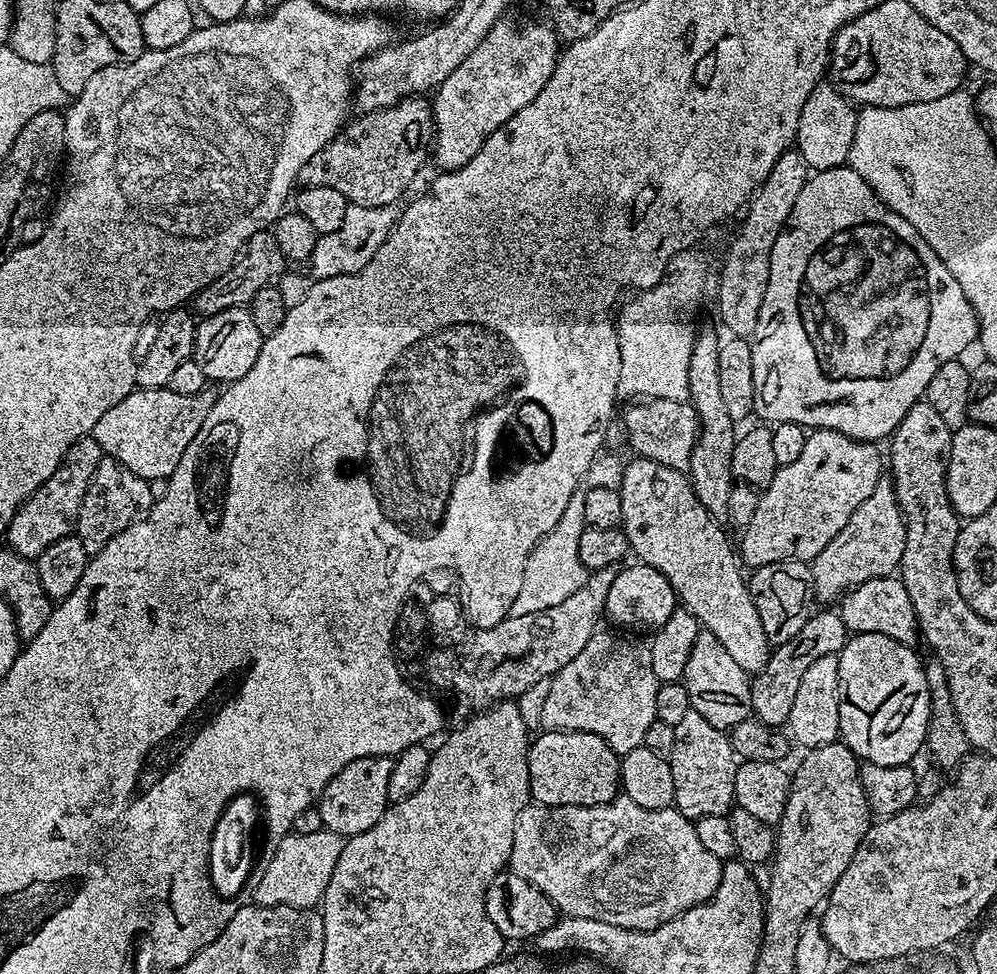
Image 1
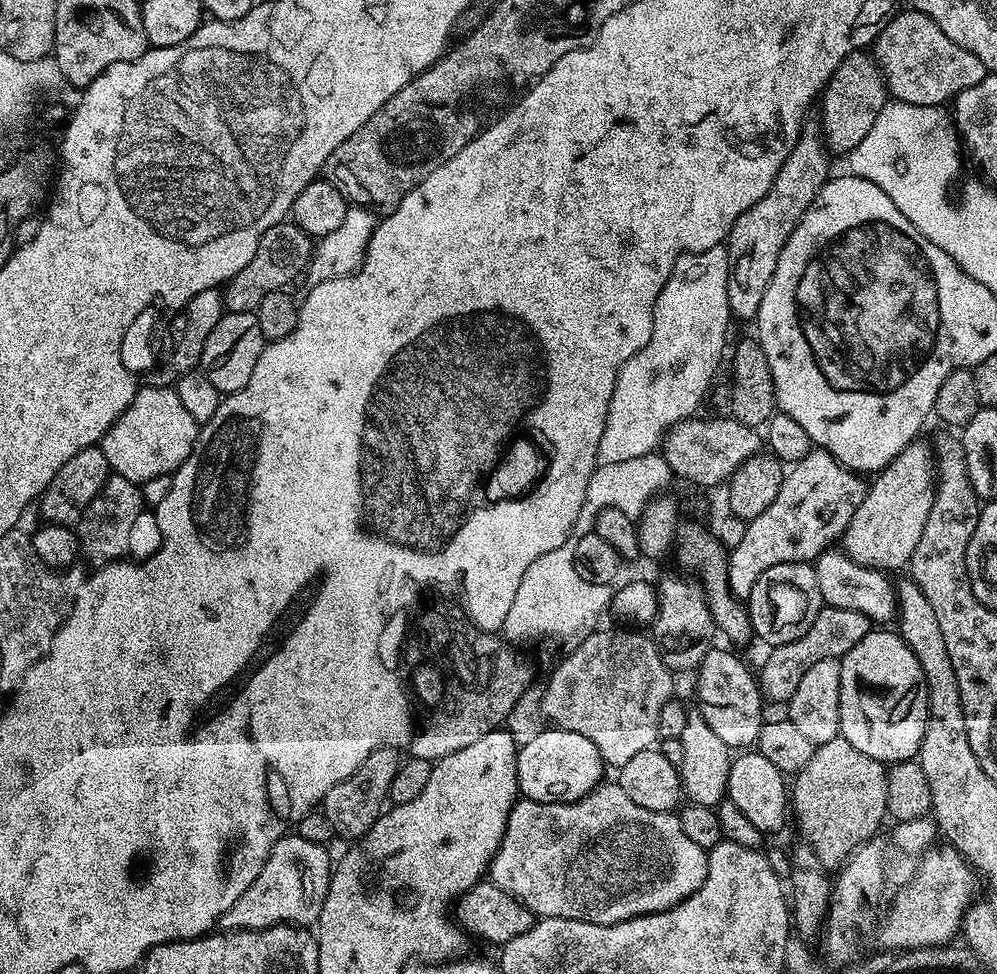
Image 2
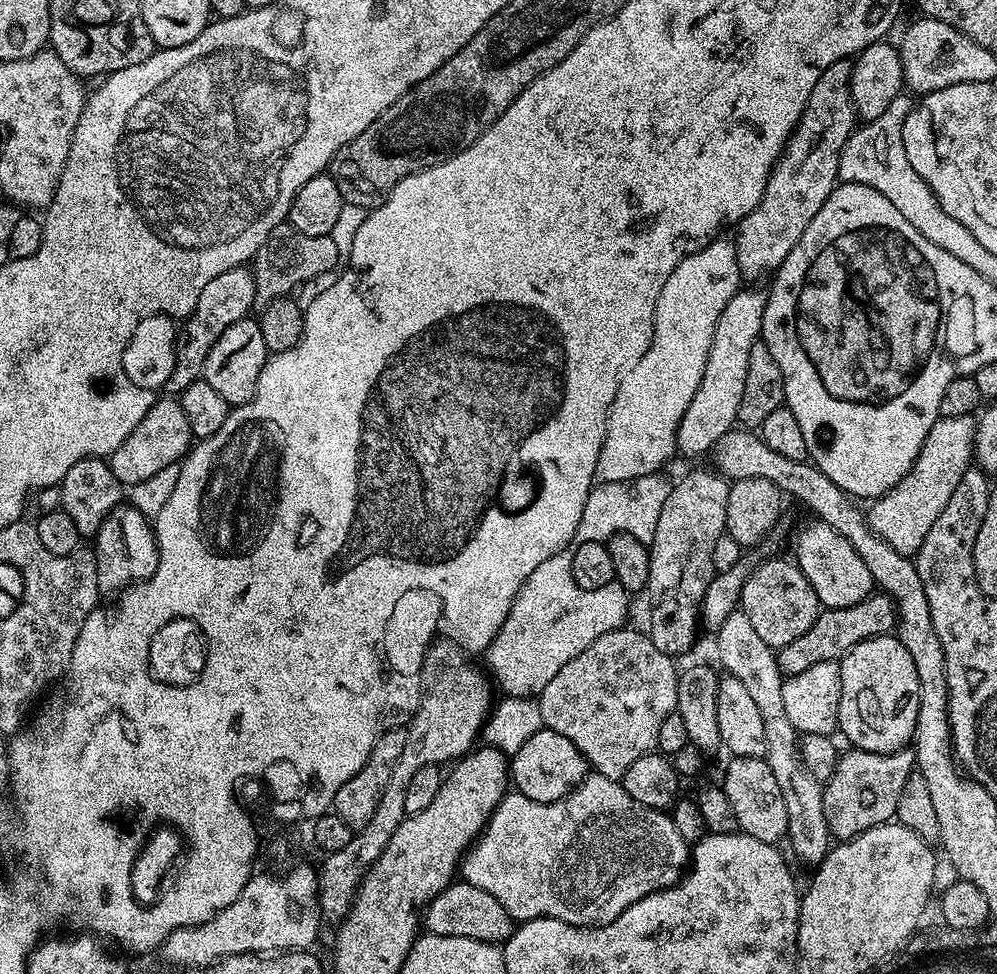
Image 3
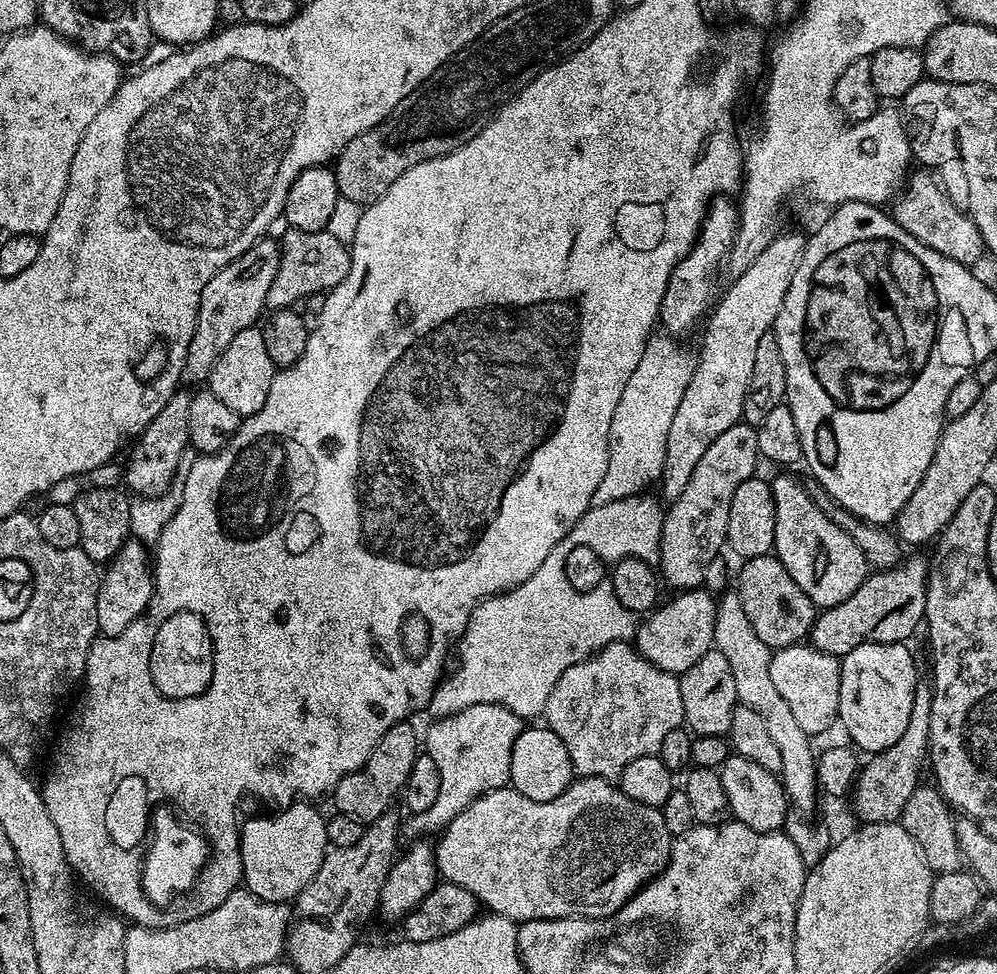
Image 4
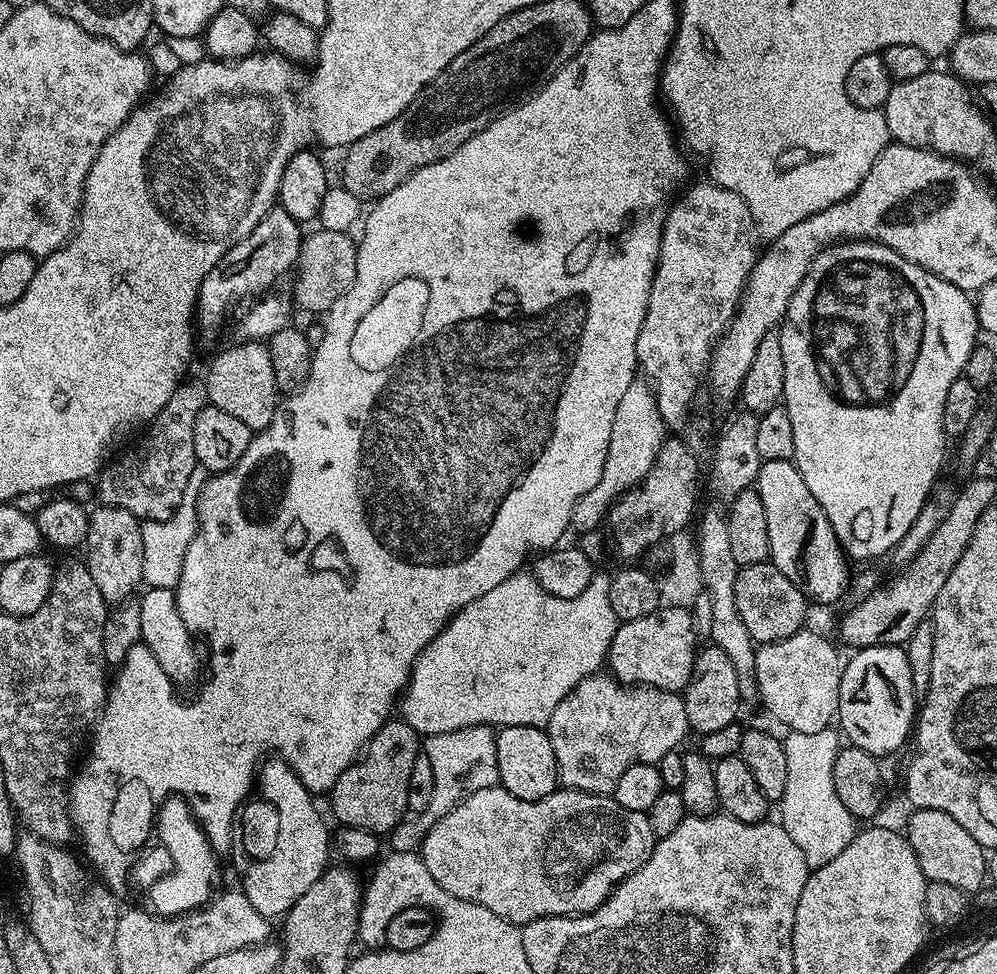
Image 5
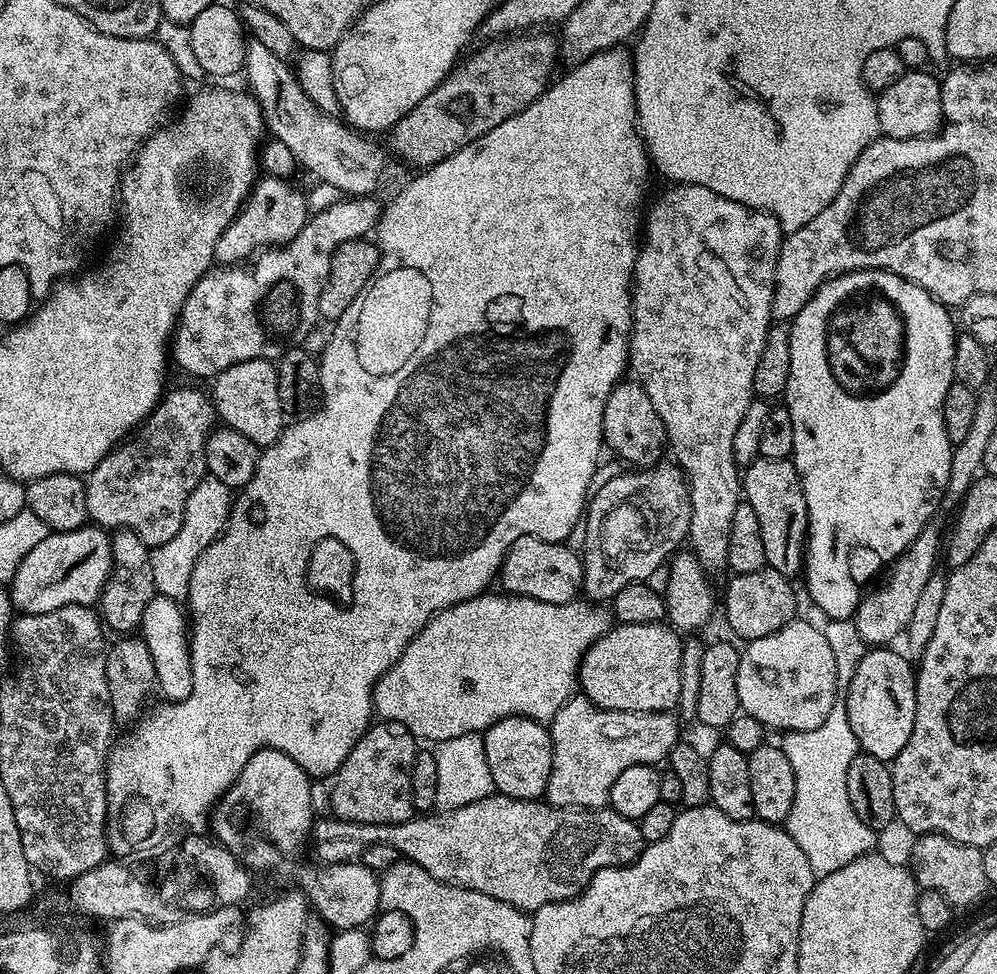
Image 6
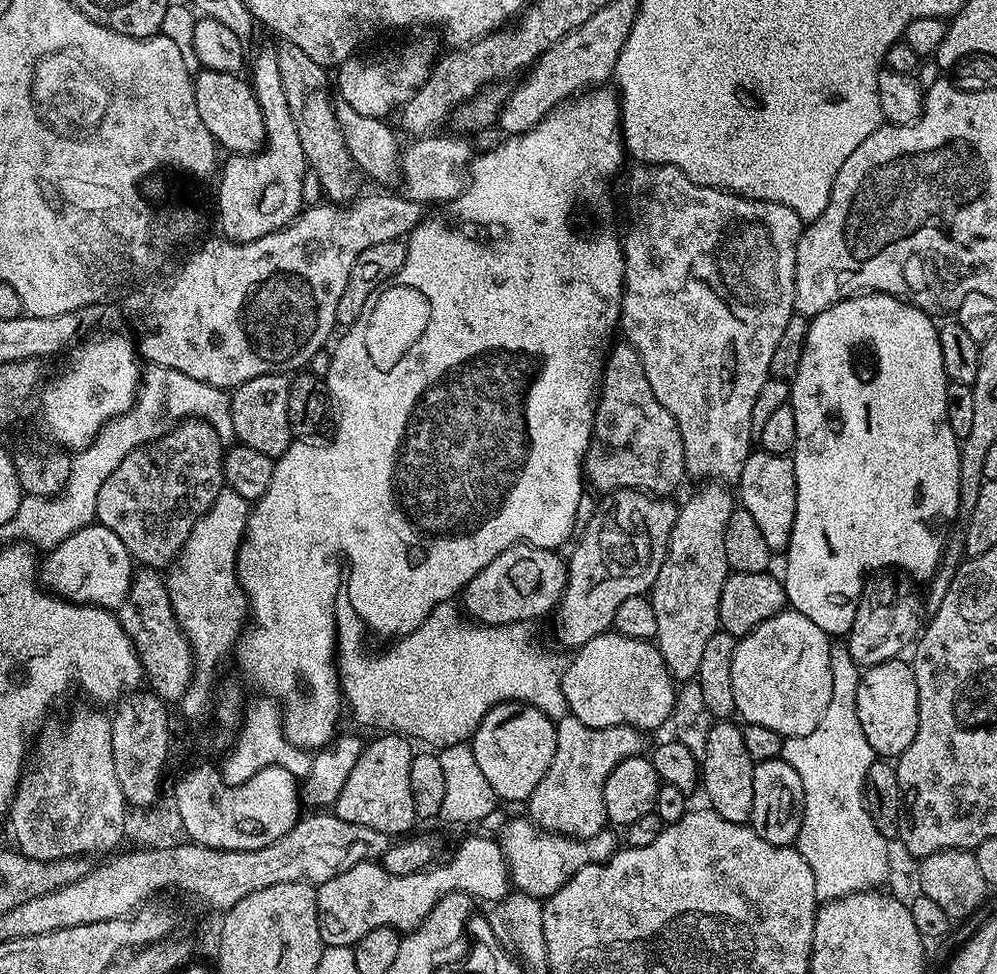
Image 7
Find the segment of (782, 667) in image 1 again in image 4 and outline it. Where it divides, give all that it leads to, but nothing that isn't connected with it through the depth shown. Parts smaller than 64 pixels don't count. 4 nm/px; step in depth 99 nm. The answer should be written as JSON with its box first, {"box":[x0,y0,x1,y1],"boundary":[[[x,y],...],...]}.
{"box":[810,556,929,658],"boundary":[[[912,556],[901,559],[895,568],[882,568],[869,574],[862,586],[846,598],[846,602],[838,602],[838,606],[825,608],[816,617],[812,624],[810,633],[811,647],[819,652],[825,652],[831,656],[842,658],[850,654],[863,644],[902,644],[911,641],[911,636],[915,634],[916,627],[921,627],[926,610],[926,594],[928,593],[928,566],[929,561],[920,556]]]}

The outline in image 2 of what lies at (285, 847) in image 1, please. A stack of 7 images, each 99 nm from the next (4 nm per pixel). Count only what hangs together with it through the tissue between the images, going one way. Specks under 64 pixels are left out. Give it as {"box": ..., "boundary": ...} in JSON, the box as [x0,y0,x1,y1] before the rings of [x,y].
{"box":[219,834,334,932],"boundary":[[[295,834],[283,836],[274,842],[274,850],[270,850],[270,858],[266,858],[266,866],[250,886],[246,886],[246,894],[222,914],[219,927],[224,930],[257,932],[275,924],[294,924],[312,926],[322,914],[322,902],[326,902],[326,894],[330,886],[330,878],[334,867],[333,857],[328,857],[329,849],[318,842],[306,842],[306,838]]]}

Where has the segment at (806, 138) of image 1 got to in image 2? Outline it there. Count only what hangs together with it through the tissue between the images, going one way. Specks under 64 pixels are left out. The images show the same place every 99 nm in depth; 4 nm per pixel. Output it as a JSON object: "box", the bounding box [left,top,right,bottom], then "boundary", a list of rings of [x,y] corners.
{"box":[818,50,889,154],"boundary":[[[868,50],[851,52],[838,66],[838,70],[834,70],[818,100],[818,108],[820,104],[818,124],[829,153],[847,154],[854,151],[858,142],[866,138],[870,126],[874,126],[874,118],[882,114],[882,106],[887,104],[889,99],[888,85],[884,82],[884,75],[875,55]]]}

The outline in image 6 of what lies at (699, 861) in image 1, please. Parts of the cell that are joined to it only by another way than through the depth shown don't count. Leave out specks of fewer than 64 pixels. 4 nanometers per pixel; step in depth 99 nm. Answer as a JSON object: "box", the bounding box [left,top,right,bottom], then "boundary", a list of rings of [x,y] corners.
{"box":[310,794,646,914],"boundary":[[[491,794],[480,801],[439,814],[416,814],[401,824],[359,824],[335,818],[317,819],[310,833],[310,848],[321,864],[350,863],[363,857],[364,849],[375,844],[389,844],[401,857],[414,861],[426,874],[438,882],[466,890],[478,890],[506,902],[520,912],[529,914],[547,904],[572,900],[603,868],[630,864],[646,845],[639,823],[622,814],[603,808],[555,808],[538,800],[515,800],[509,796]]]}

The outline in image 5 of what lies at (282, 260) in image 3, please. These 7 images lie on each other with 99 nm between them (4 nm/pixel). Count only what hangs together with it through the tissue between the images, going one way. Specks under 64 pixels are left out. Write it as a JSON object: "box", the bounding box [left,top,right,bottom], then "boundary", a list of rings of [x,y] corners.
{"box":[290,228,358,314],"boundary":[[[320,228],[303,237],[300,242],[300,258],[298,267],[295,269],[296,285],[290,291],[291,299],[295,307],[304,312],[320,312],[326,314],[354,286],[356,277],[356,267],[358,258],[356,250],[358,247],[355,239],[351,240],[348,232],[339,232],[338,230],[326,230]]]}

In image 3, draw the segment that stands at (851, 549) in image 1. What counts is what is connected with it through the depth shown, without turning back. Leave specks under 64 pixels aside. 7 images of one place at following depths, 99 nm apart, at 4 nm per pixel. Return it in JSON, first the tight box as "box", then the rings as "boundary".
{"box":[866,415,976,557],"boundary":[[[975,415],[941,416],[934,426],[930,426],[930,434],[926,434],[926,442],[922,442],[922,450],[918,450],[918,458],[902,482],[895,484],[884,496],[871,501],[866,512],[868,524],[874,534],[890,542],[898,554],[915,557],[922,542],[926,542],[926,534],[930,534],[930,526],[934,526],[938,514],[946,510],[946,502],[950,502],[958,482],[962,482],[962,474],[973,467],[976,421]]]}

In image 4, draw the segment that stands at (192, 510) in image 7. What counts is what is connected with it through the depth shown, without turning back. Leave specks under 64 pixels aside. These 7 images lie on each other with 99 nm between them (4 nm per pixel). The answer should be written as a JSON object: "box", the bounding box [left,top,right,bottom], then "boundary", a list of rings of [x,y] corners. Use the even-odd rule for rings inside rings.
{"box":[122,390,192,496],"boundary":[[[178,390],[158,410],[156,417],[144,427],[138,439],[135,441],[136,449],[132,452],[132,457],[122,468],[122,480],[126,485],[127,491],[140,496],[151,496],[167,491],[173,483],[172,480],[181,471],[180,459],[184,456],[184,451],[189,451],[188,427],[190,426],[190,402],[192,401],[192,392],[188,390]],[[186,391],[186,392],[184,392]],[[180,468],[180,469],[179,469]],[[172,480],[172,481],[171,481]],[[132,491],[132,492],[131,492]]]}

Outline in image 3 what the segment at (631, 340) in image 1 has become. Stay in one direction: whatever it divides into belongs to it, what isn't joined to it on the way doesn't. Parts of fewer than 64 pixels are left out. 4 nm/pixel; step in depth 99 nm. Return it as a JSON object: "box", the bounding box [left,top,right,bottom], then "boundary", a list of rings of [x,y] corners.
{"box":[596,238,742,484],"boundary":[[[713,238],[701,252],[682,258],[682,262],[674,266],[674,274],[666,278],[666,286],[662,286],[662,294],[658,294],[650,346],[646,354],[642,354],[642,358],[621,376],[618,394],[614,394],[606,422],[606,438],[596,467],[596,484],[636,480],[643,475],[659,473],[663,464],[677,455],[678,426],[682,422],[682,414],[686,414],[686,406],[690,406],[690,398],[694,398],[698,391],[698,382],[702,382],[706,358],[710,358],[714,326],[718,326],[718,318],[722,318],[726,302],[730,302],[730,298],[734,298],[734,294],[742,288],[736,245],[731,239],[724,239]]]}

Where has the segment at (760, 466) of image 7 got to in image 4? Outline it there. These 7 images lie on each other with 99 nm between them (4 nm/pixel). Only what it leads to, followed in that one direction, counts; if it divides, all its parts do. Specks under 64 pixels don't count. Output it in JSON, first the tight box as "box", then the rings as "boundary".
{"box":[771,476,870,609],"boundary":[[[790,476],[771,477],[774,496],[774,555],[786,566],[786,574],[802,586],[802,594],[817,609],[846,602],[870,574],[870,566],[854,538],[834,523],[827,511],[816,505],[807,490]]]}

